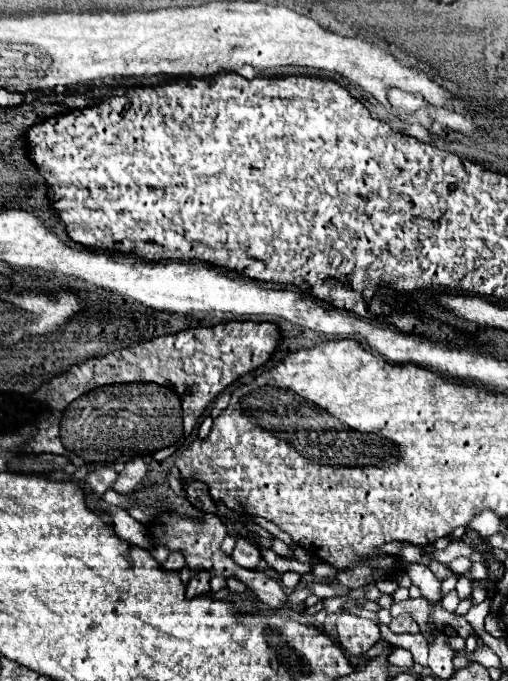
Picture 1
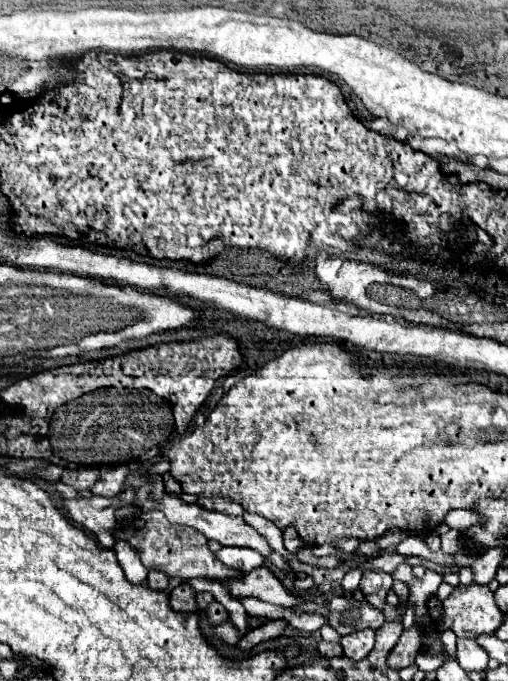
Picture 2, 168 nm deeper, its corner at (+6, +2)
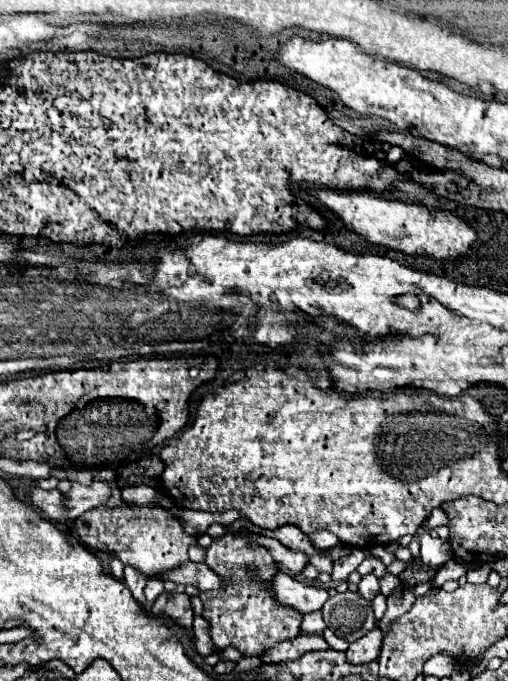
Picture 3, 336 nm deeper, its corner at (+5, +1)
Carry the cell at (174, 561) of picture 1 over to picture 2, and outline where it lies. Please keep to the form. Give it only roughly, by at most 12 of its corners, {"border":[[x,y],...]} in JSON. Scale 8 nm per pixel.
{"border":[[148,572],[148,588],[164,592],[168,576]]}

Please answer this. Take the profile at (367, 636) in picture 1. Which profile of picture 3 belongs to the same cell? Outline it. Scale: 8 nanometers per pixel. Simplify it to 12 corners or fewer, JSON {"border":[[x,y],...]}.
{"border":[[375,627],[345,651],[349,663],[379,657],[383,635]]}

